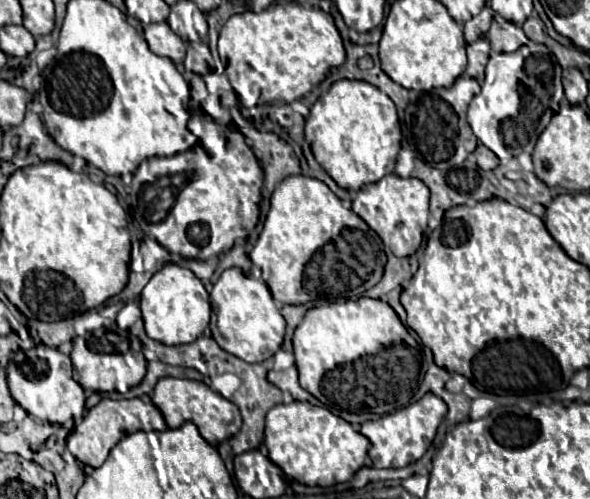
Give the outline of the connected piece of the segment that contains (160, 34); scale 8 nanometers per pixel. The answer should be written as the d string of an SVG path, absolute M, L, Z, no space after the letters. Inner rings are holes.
M167 22L145 26L145 40L149 48L159 54L171 58L175 64L185 60L185 44L183 40L167 26Z

